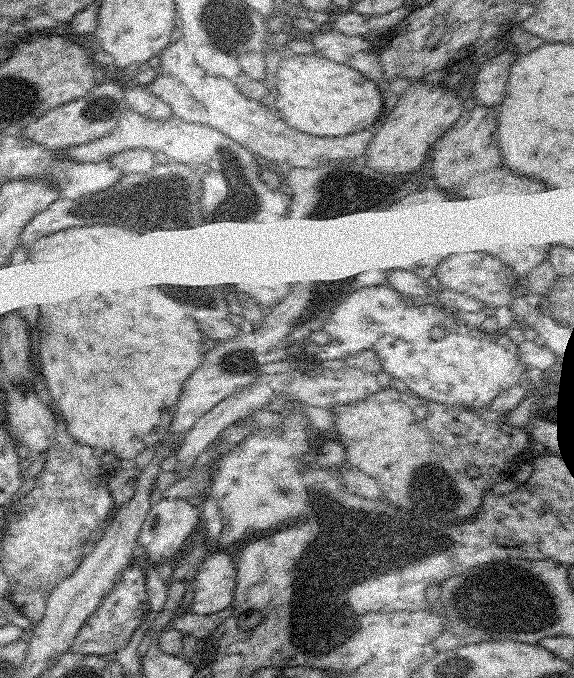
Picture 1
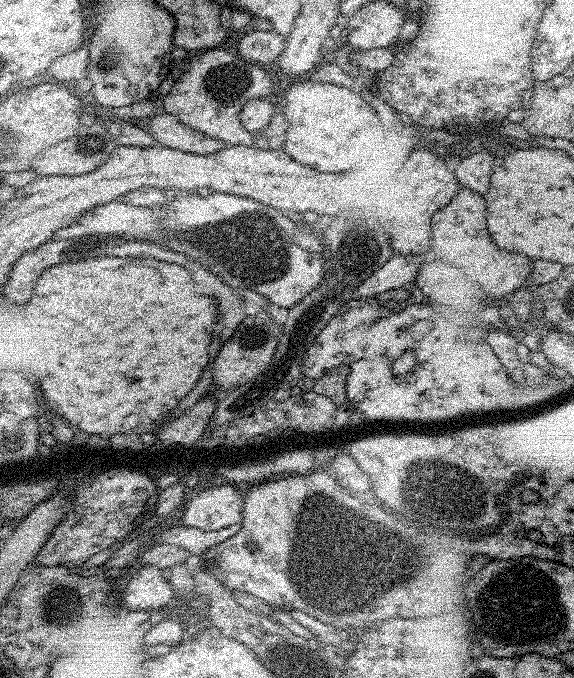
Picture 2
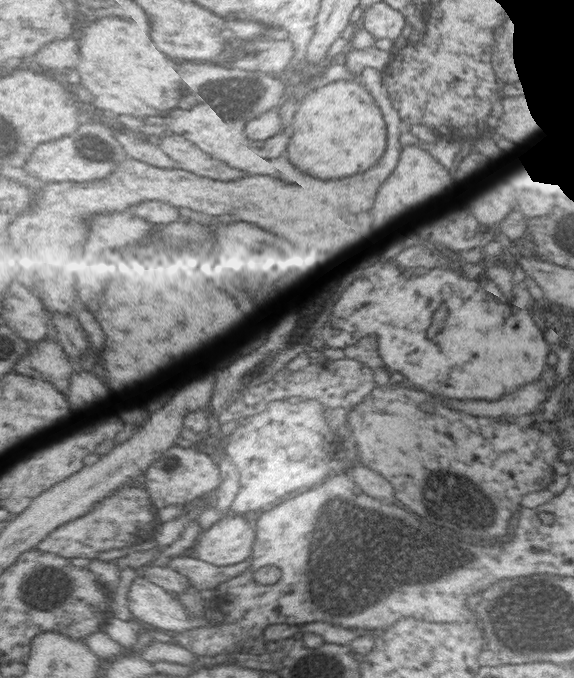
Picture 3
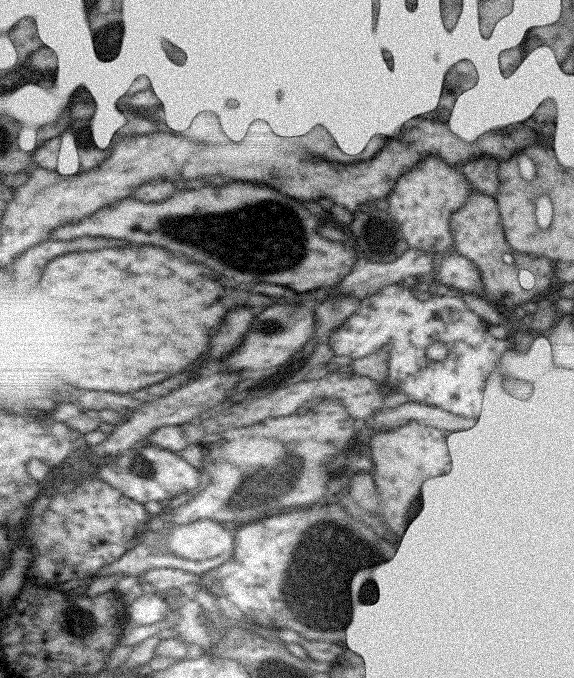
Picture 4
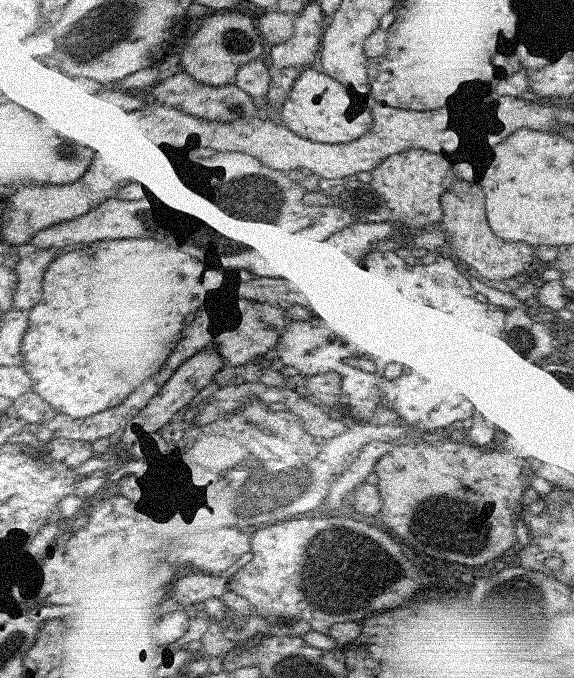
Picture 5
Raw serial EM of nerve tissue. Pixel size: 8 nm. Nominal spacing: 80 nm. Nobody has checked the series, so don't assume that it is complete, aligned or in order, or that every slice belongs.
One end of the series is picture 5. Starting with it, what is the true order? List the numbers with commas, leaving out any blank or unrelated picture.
5, 4, 2, 3, 1

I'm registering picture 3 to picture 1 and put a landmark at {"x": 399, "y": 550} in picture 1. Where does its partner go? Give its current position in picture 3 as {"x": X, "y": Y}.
{"x": 428, "y": 559}

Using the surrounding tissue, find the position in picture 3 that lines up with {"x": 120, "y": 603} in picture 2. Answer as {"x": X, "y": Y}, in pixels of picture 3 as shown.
{"x": 118, "y": 609}

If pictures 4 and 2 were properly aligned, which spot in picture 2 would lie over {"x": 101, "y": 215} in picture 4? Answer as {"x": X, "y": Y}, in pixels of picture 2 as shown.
{"x": 94, "y": 219}

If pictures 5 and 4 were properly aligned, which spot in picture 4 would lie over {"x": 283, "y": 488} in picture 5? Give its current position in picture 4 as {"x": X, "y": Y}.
{"x": 275, "y": 486}

